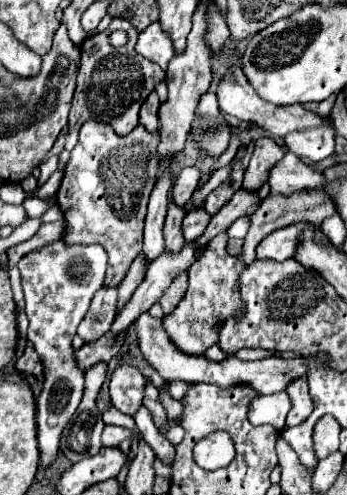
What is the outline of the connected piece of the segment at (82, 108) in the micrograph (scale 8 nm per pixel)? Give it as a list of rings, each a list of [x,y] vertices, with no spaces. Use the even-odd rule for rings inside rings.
[[[113,18],[105,32],[87,36],[81,44],[81,66],[77,72],[77,88],[69,112],[65,148],[73,148],[77,144],[79,128],[87,120],[101,120],[105,124],[111,124],[121,136],[129,134],[139,124],[139,108],[145,102],[145,98],[155,90],[155,86],[165,80],[165,72],[157,68],[157,64],[137,56],[137,36],[139,32],[127,20]],[[113,30],[125,30],[129,34],[129,42],[121,48],[113,48],[107,38]]]

